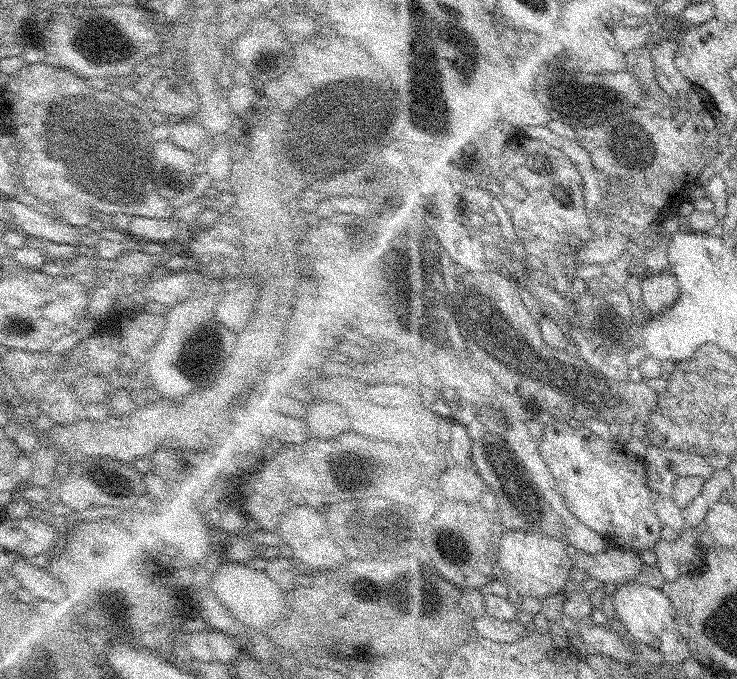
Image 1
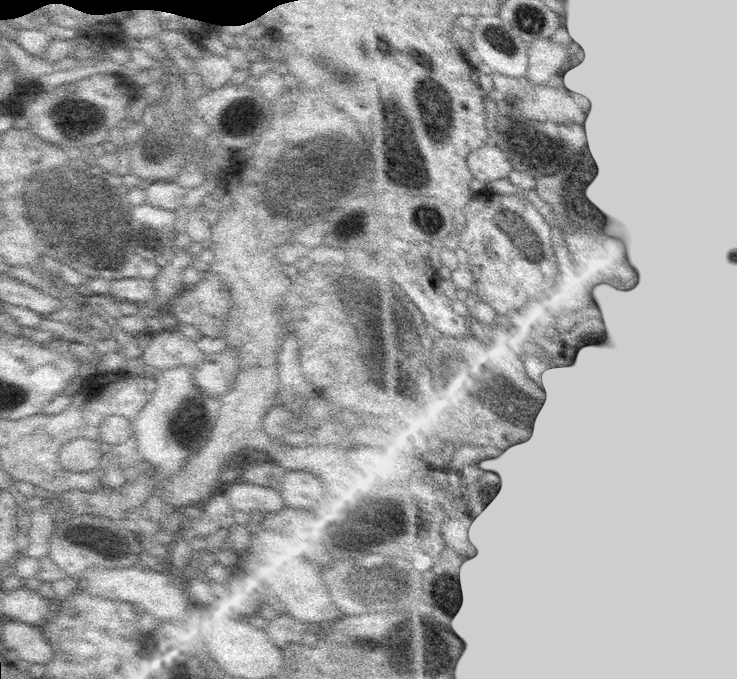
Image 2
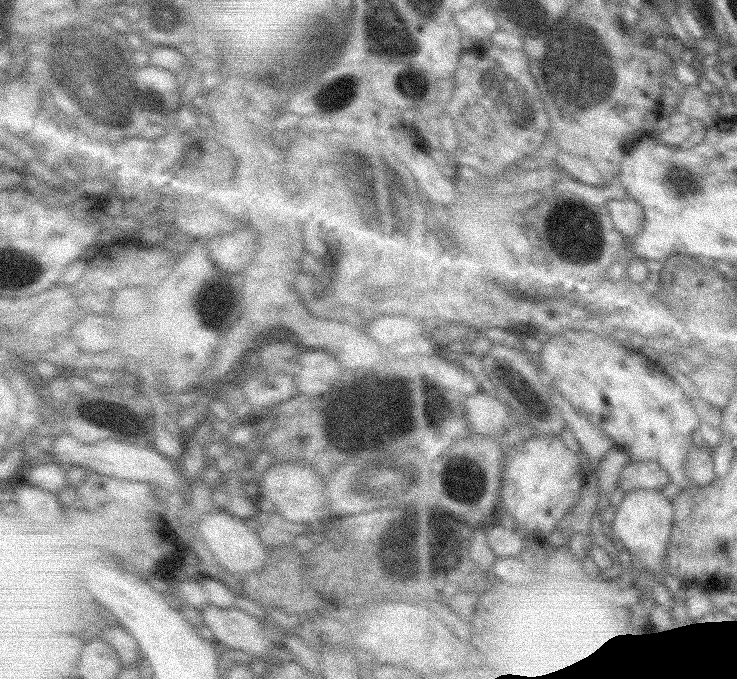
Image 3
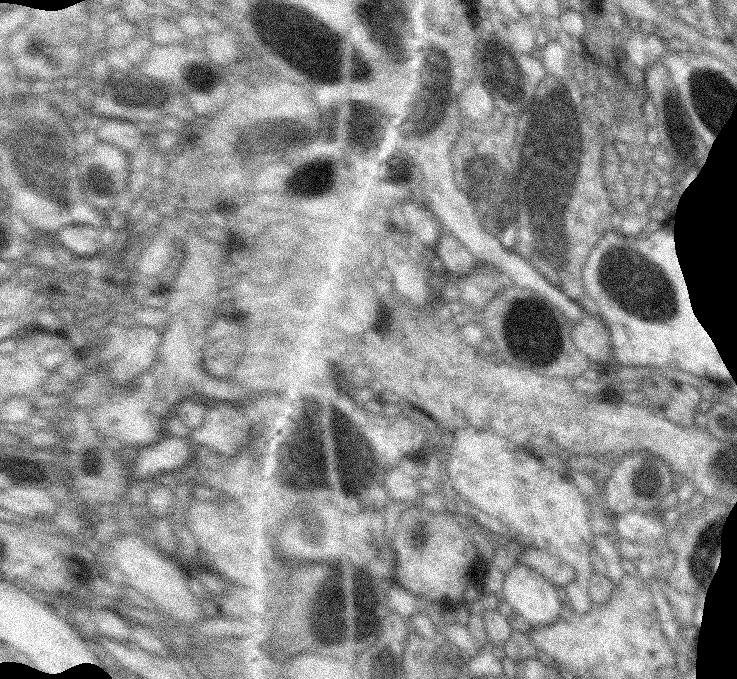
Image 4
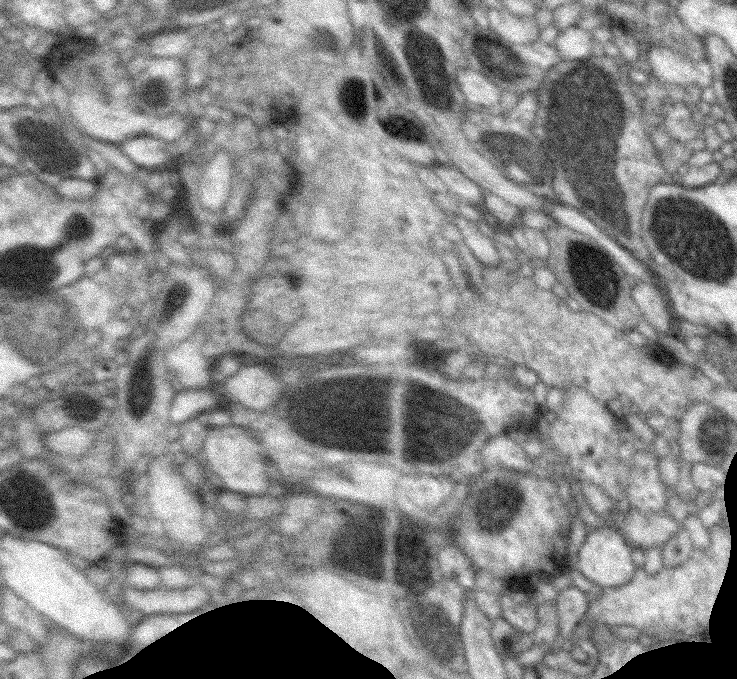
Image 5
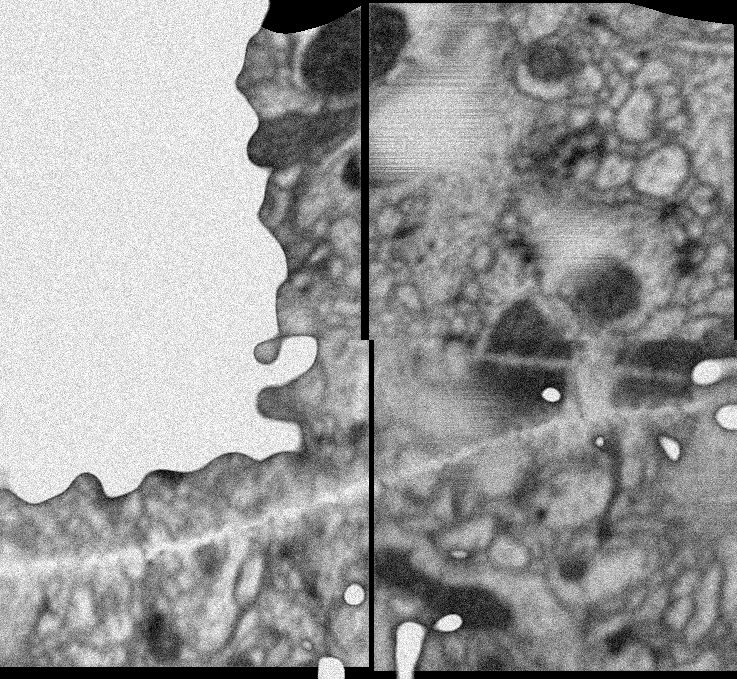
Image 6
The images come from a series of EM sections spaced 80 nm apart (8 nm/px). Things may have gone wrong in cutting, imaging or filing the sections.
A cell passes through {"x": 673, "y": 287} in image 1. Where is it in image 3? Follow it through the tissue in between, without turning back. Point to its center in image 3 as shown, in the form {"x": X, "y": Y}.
{"x": 629, "y": 214}

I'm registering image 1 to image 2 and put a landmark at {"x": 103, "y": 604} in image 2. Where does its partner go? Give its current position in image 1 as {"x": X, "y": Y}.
{"x": 106, "y": 540}

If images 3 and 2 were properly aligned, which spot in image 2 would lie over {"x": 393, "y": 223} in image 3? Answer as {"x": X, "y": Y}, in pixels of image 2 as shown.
{"x": 398, "y": 357}

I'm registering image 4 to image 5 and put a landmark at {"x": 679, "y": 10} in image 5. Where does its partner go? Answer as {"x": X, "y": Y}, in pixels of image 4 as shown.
{"x": 628, "y": 47}

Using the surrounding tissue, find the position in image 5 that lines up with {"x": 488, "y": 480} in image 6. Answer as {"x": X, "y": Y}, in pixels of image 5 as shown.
{"x": 241, "y": 381}

